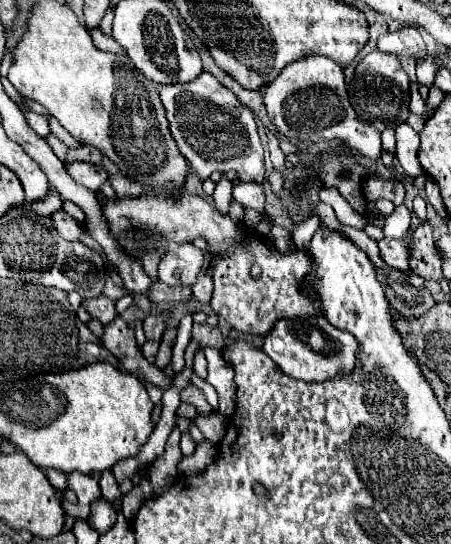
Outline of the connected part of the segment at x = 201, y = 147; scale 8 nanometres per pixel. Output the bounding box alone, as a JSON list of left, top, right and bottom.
[160,73,264,183]

